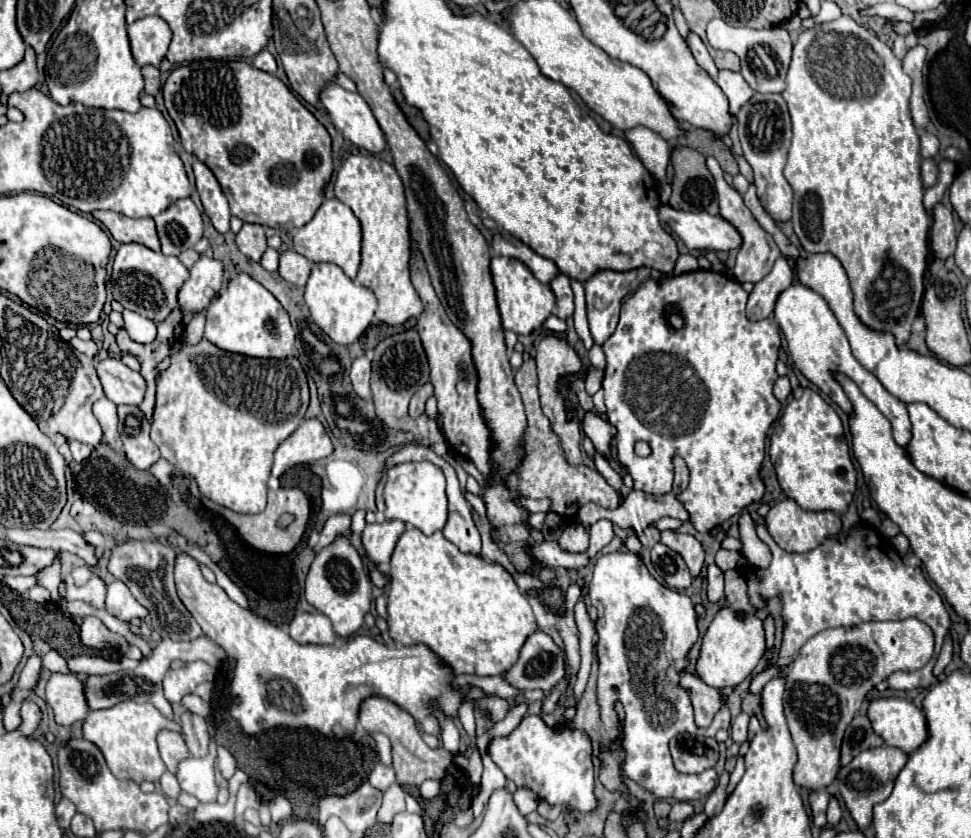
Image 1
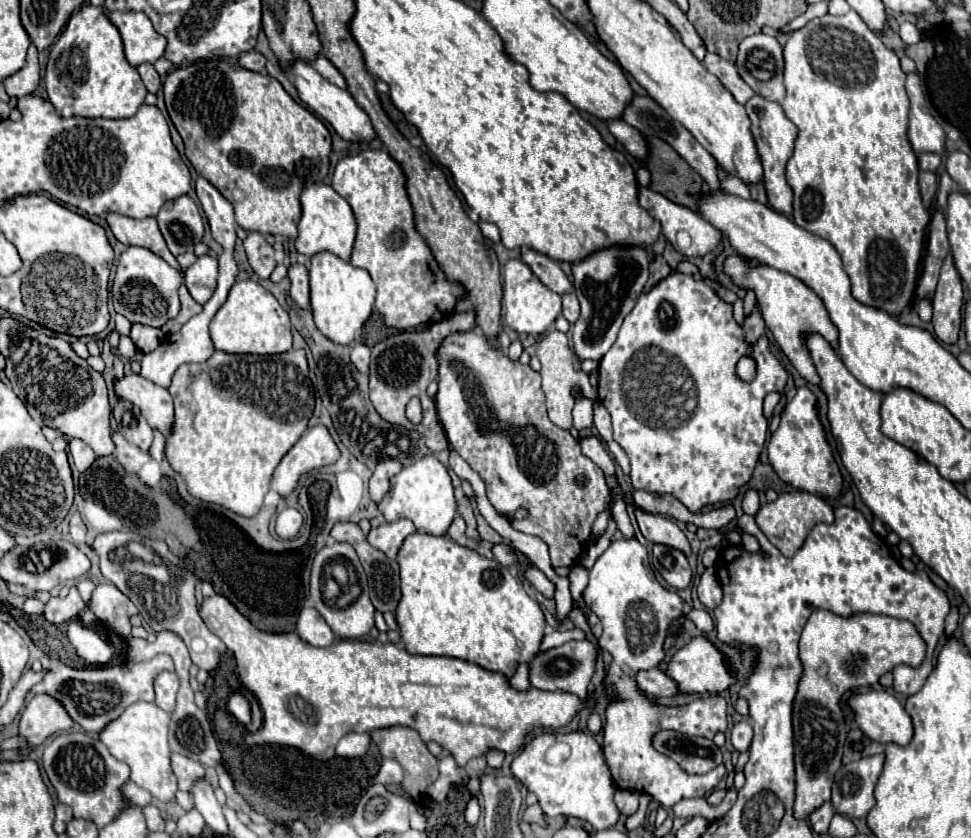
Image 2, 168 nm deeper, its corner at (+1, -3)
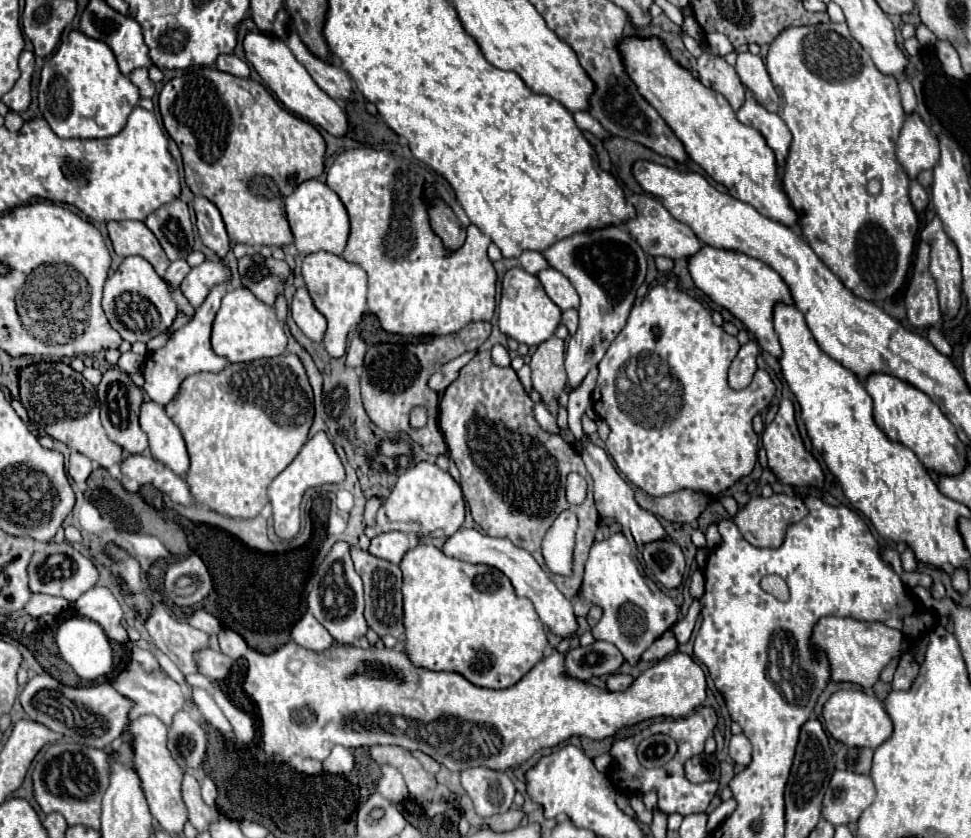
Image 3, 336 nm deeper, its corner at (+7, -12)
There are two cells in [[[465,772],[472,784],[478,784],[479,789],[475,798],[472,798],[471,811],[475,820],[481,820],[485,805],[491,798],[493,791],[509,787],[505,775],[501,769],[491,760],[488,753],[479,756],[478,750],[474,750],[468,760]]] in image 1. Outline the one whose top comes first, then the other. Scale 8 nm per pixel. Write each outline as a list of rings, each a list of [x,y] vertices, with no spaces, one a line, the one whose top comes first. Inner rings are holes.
[[[474,750],[471,754],[471,757],[468,760],[468,767],[465,769],[465,772],[472,784],[480,784],[482,777],[483,764],[481,756],[479,756],[478,750]]]
[[[483,753],[481,759],[483,764],[482,777],[478,793],[475,798],[472,798],[470,806],[475,820],[481,820],[484,807],[487,805],[489,798],[491,798],[493,791],[509,787],[510,785],[501,769],[497,768],[497,765],[493,763],[488,753]]]

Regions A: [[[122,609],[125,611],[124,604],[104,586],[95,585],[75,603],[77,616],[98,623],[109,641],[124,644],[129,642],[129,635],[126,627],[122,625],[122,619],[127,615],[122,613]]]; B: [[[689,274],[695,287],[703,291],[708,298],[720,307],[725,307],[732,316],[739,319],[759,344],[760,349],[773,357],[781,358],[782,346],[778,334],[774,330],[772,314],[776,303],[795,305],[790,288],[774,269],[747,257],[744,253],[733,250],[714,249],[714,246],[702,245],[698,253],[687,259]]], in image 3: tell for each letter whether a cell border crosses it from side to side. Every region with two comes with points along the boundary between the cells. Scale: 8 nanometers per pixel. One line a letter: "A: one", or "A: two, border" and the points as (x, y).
A: one
B: one

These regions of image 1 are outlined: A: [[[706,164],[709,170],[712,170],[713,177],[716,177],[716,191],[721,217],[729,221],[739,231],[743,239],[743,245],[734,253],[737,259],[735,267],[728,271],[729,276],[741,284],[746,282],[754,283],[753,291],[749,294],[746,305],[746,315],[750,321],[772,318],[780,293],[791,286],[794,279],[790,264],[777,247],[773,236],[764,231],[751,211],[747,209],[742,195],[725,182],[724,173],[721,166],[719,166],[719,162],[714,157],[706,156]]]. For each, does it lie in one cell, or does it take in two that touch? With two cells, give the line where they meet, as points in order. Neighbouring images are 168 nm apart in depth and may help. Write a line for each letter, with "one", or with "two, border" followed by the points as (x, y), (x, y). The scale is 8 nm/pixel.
A: two, border (781, 254), (774, 261), (768, 273), (754, 283)

